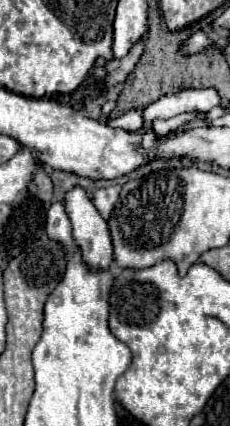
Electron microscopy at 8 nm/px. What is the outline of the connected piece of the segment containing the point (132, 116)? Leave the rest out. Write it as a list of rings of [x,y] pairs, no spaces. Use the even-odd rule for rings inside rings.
[[[131,110],[116,119],[101,117],[99,121],[113,128],[134,131],[142,127],[142,111]]]

